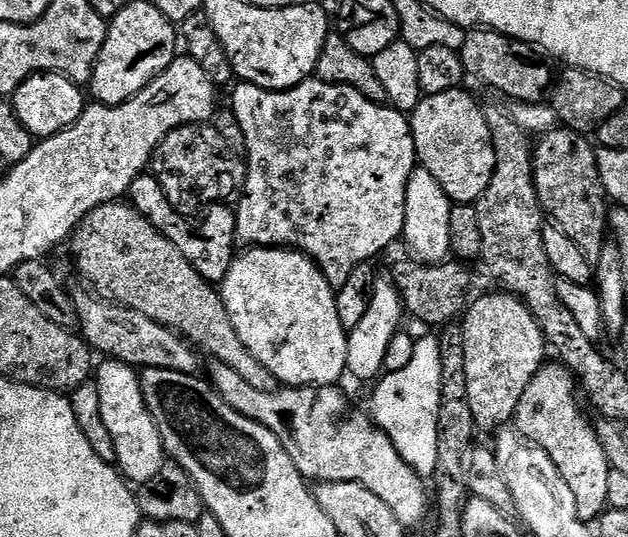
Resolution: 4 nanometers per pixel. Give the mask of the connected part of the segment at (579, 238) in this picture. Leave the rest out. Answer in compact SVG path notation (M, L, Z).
M572 129L545 132L533 148L533 180L542 212L548 218L550 215L556 227L563 229L563 233L567 233L590 260L597 261L605 247L611 207L600 177L594 144L585 139L588 138L582 132Z

